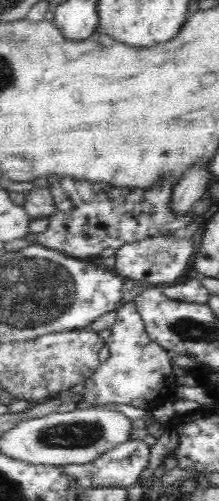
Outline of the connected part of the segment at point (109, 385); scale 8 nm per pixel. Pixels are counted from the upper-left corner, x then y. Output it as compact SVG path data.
M132 301L121 306L117 316L115 324L110 328L111 335L105 340L110 350L110 357L104 363L100 363L95 374L80 386L84 391L84 400L91 405L114 403L136 408L151 402L161 402L166 389L175 385L170 352L149 338Z

